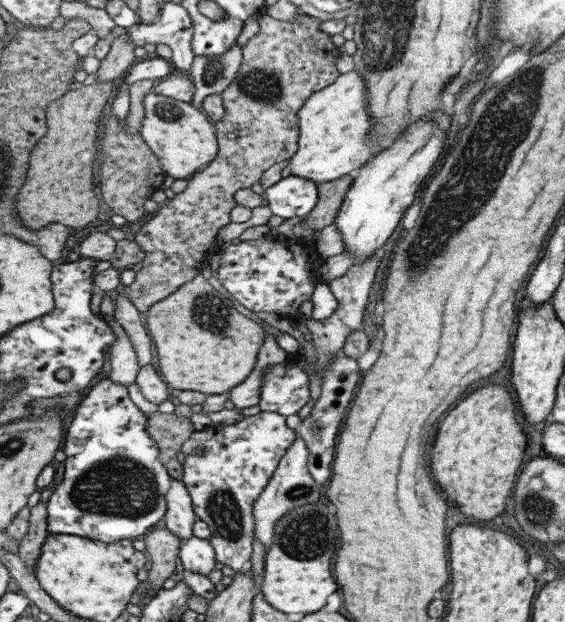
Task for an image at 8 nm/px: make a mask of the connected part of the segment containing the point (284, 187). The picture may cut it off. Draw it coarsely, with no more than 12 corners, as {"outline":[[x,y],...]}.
{"outline":[[293,175],[264,189],[272,215],[306,216],[316,185]]}

